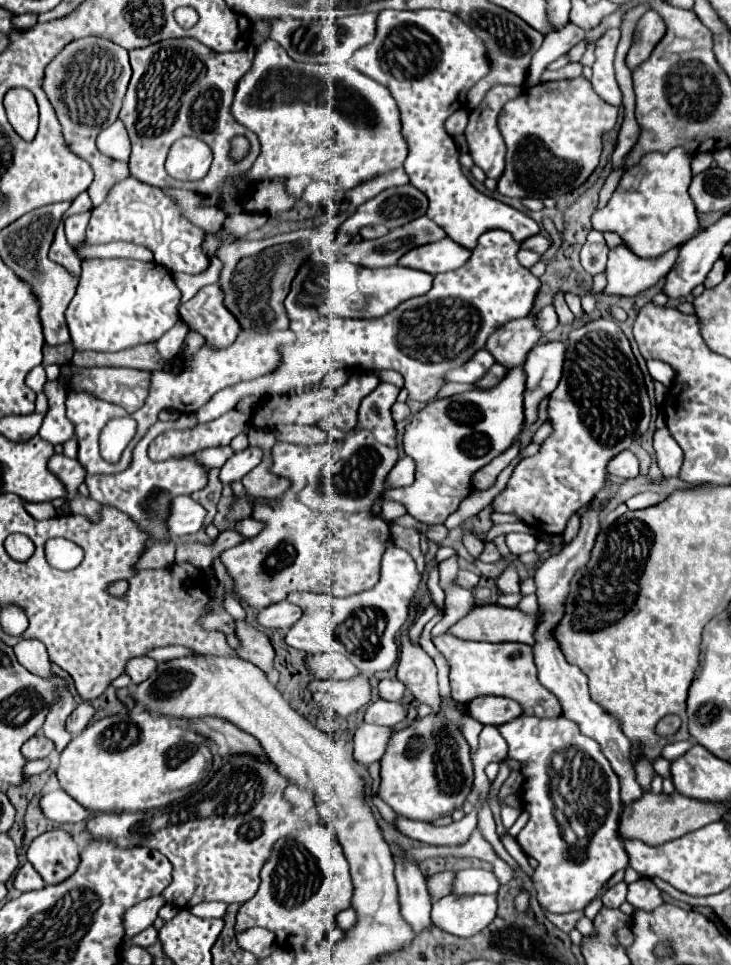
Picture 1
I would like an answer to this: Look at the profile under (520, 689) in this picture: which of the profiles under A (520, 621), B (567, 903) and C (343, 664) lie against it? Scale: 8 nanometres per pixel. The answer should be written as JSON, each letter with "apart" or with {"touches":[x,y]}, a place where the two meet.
{"A":{"touches":[489,641]},"B":{"touches":[541,716]},"C":"apart"}

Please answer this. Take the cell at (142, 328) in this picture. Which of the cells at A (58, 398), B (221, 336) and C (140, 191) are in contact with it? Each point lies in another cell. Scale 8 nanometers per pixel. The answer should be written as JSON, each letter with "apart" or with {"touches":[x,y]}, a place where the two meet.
{"A":"apart","B":{"touches":[178,311]},"C":{"touches":[164,267]}}

